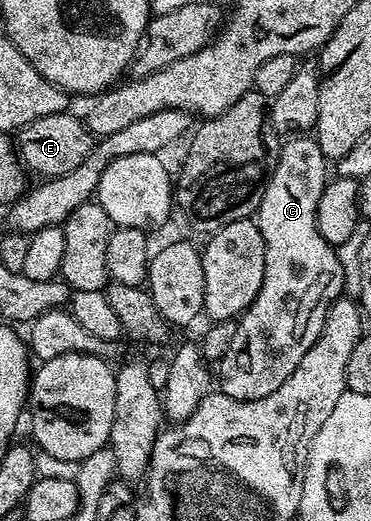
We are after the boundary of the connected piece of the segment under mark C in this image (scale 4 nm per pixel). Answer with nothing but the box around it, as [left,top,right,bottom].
[220,133,345,401]

